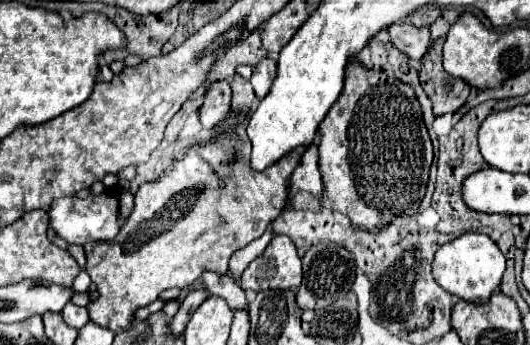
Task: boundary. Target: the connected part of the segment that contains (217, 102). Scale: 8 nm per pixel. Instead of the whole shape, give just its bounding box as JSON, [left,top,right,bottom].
[199,80,231,128]

